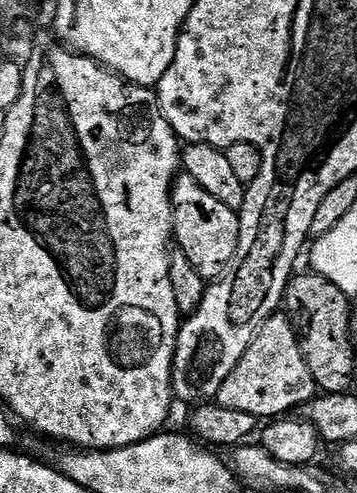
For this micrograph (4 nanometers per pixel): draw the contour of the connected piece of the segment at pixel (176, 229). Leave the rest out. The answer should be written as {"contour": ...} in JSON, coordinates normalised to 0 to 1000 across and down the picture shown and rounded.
{"contour":[[[521,355],[490,361],[490,373],[479,377],[479,434],[485,436],[485,489],[499,511],[515,513],[541,533],[541,542],[571,566],[611,566],[636,552],[636,540],[658,521],[669,499],[669,434],[661,426],[630,420],[630,412],[608,412],[574,379],[552,371],[552,363]]]}

